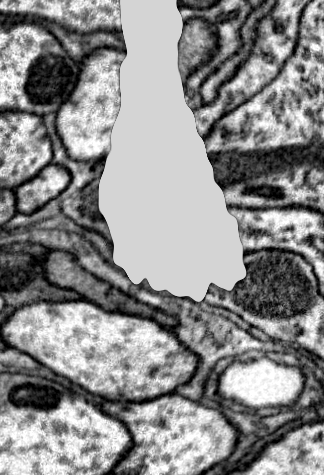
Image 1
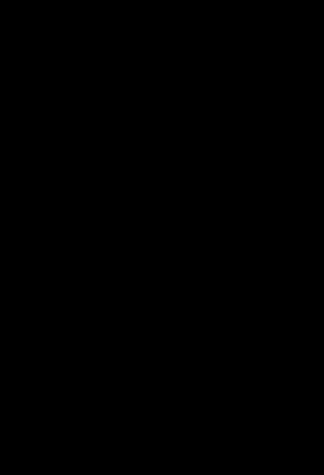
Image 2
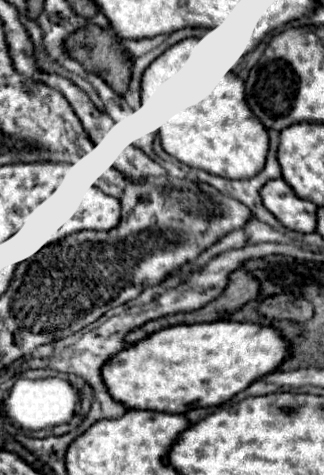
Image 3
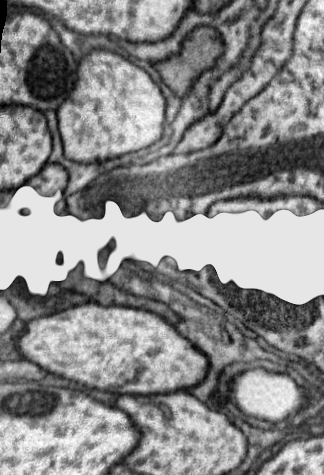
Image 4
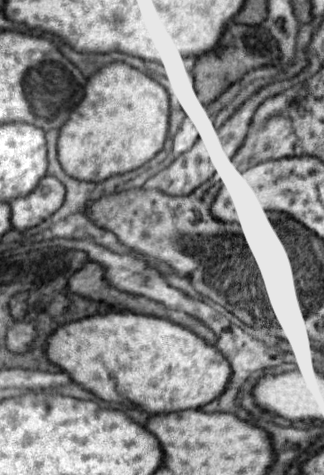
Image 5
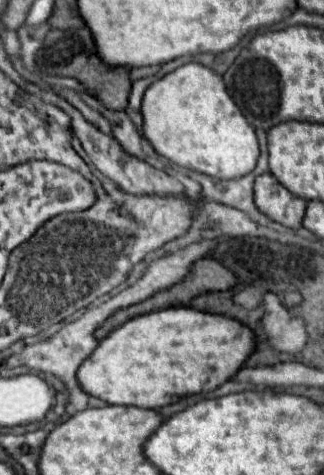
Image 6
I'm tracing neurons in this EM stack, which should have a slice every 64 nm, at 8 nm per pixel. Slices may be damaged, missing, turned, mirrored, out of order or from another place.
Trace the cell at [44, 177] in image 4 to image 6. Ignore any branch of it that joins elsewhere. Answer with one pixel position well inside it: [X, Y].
[270, 199]

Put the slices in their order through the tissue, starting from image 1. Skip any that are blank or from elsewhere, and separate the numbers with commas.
1, 4, 3, 5, 6

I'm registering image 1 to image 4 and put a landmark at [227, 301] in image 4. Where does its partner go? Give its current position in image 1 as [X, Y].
[232, 301]

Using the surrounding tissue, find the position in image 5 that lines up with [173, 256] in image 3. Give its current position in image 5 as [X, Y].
[151, 252]

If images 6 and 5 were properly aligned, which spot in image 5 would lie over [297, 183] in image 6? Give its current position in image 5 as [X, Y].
[21, 187]

